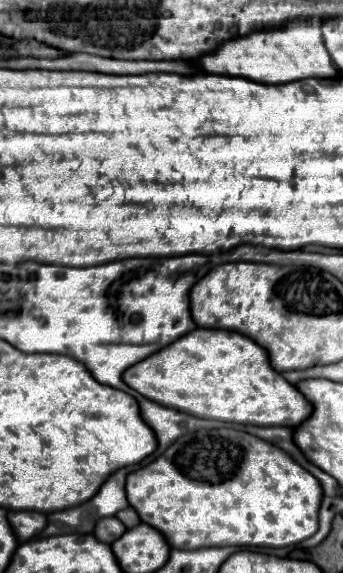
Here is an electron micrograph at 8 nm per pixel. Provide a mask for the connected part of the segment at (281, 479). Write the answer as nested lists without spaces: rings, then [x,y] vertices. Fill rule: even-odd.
[[[210,429],[188,433],[172,443],[152,463],[132,471],[126,479],[128,503],[140,519],[156,527],[170,547],[202,549],[202,547],[288,547],[296,545],[318,531],[318,511],[322,505],[322,485],[312,473],[304,471],[286,451],[236,429]]]

